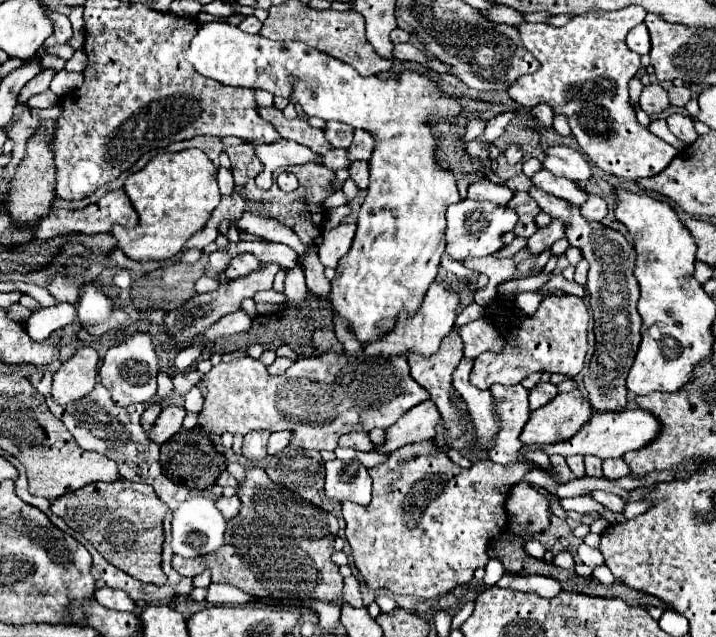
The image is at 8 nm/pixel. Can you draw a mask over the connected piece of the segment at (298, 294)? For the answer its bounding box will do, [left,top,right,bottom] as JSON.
[285,265,307,307]

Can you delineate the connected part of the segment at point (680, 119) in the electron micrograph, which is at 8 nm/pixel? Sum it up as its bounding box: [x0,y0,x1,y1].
[667,113,699,145]

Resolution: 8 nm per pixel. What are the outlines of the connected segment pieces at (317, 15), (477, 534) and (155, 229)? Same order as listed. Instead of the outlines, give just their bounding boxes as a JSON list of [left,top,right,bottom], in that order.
[[261,1,391,77],[341,441,531,599],[113,149,221,261]]

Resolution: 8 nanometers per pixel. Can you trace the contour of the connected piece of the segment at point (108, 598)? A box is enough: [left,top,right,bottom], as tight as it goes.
[95,587,139,611]

